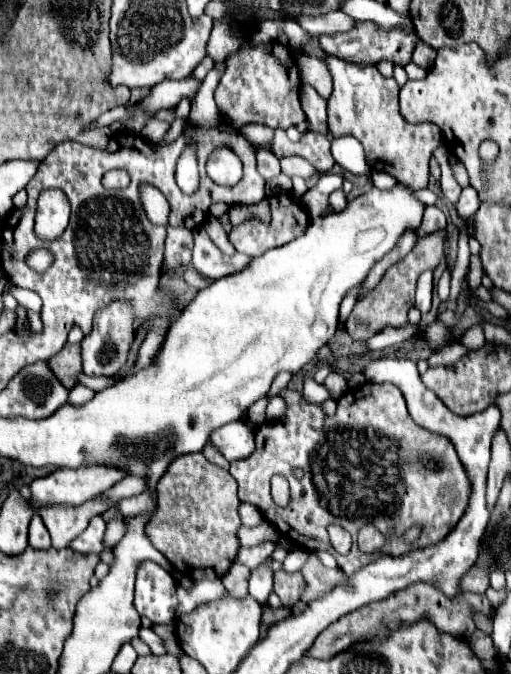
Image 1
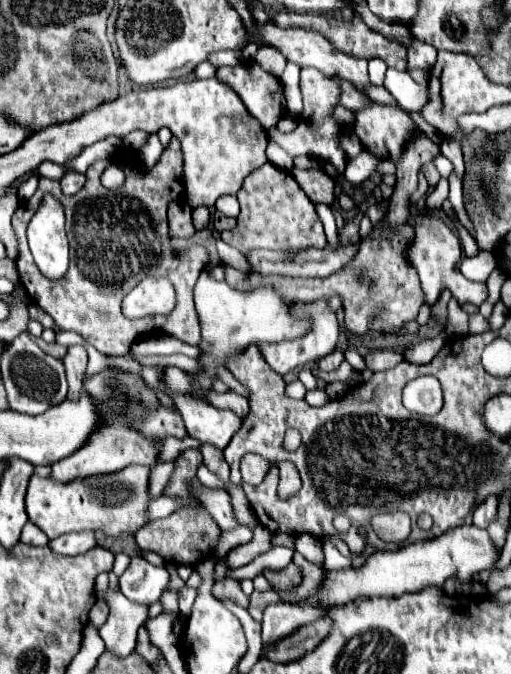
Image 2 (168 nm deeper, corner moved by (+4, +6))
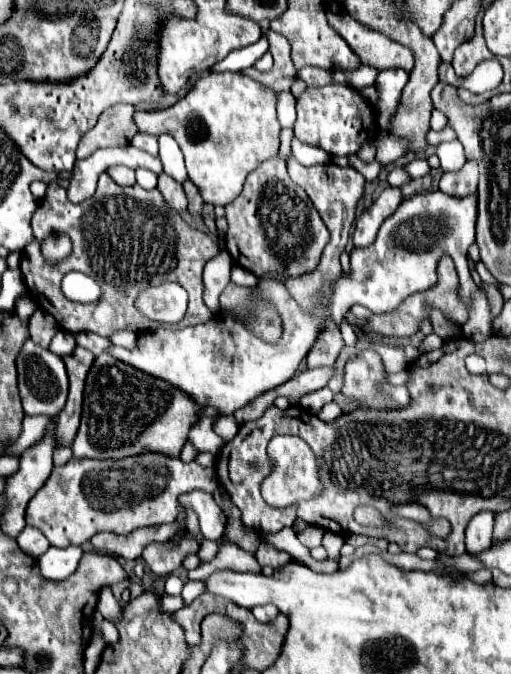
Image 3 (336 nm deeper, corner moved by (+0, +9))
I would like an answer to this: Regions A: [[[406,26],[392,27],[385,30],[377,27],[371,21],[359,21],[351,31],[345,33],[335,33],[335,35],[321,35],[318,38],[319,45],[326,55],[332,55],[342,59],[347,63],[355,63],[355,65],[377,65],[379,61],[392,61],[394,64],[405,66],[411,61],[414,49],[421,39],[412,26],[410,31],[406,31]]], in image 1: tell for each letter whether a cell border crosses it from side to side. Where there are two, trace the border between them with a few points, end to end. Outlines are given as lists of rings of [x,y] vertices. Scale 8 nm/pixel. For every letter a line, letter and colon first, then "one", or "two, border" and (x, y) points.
A: one

